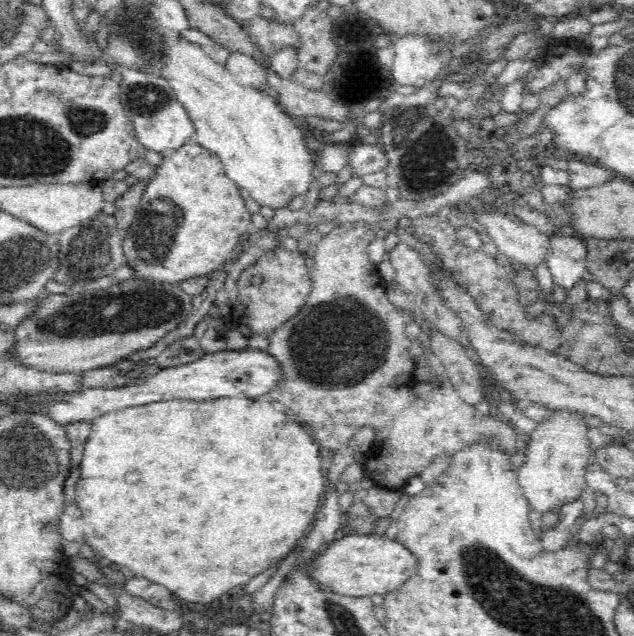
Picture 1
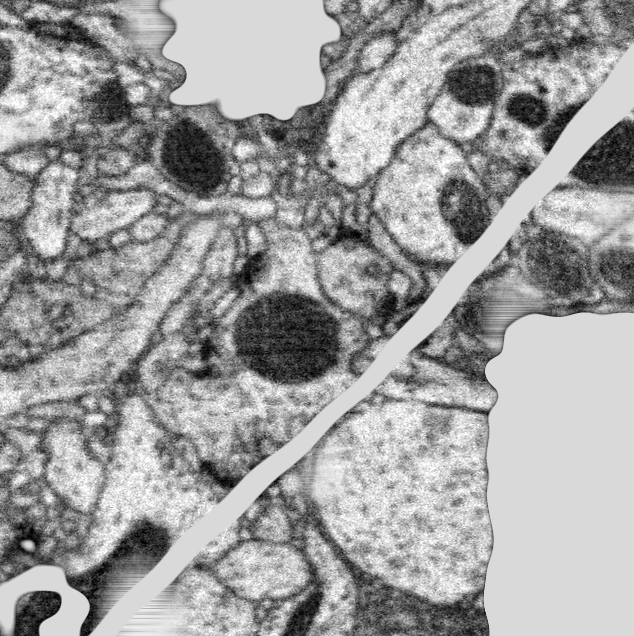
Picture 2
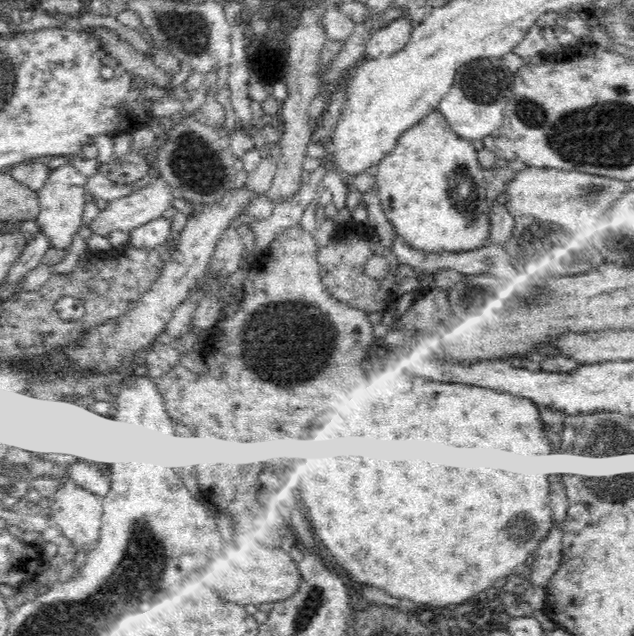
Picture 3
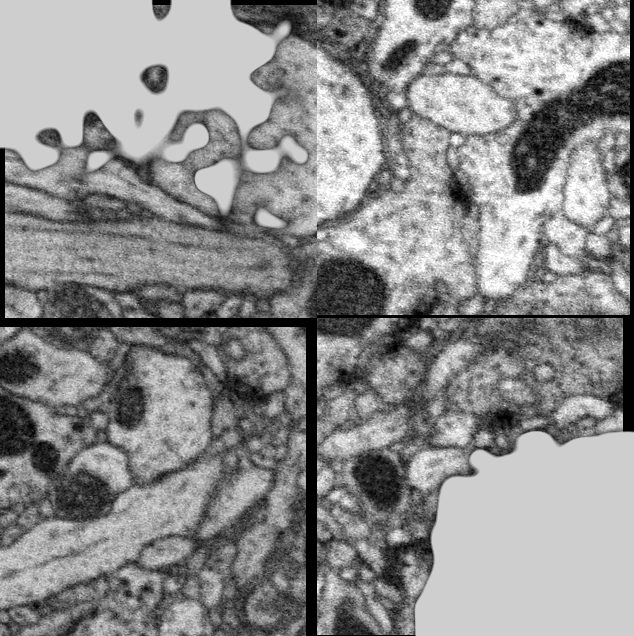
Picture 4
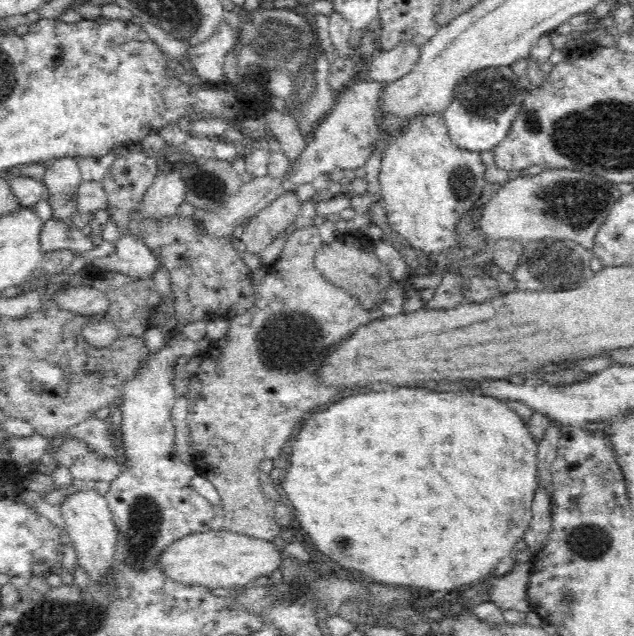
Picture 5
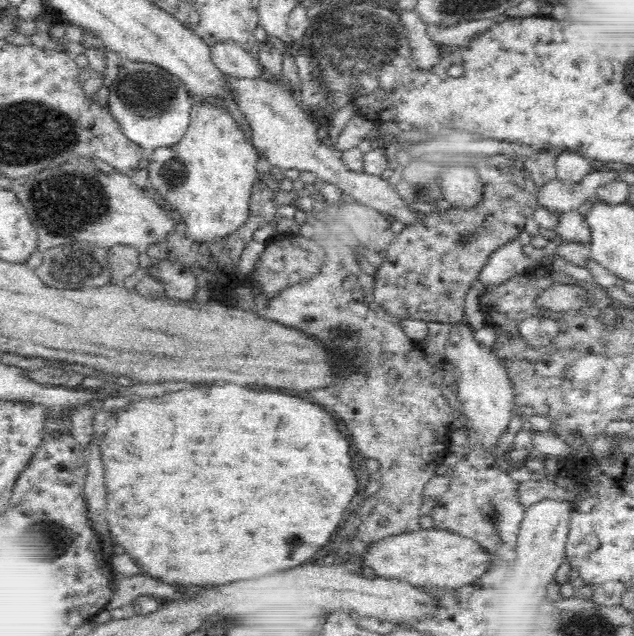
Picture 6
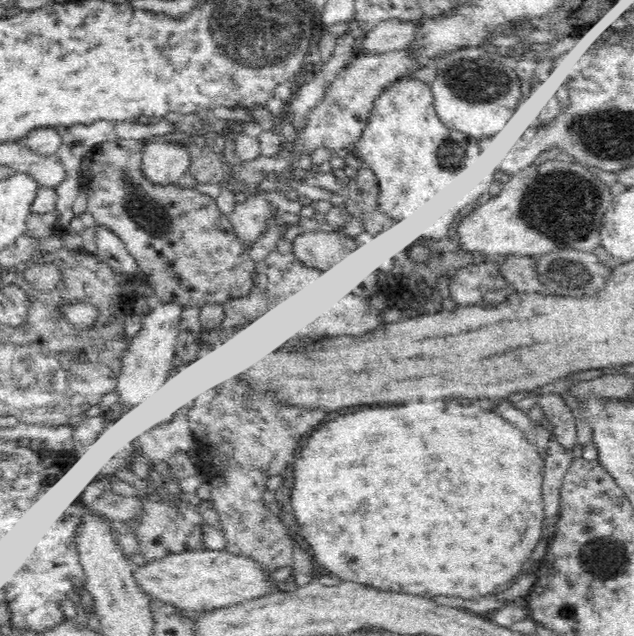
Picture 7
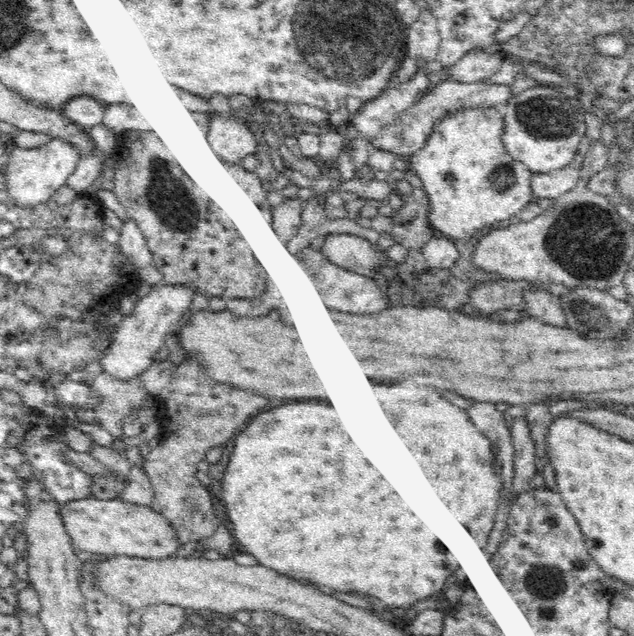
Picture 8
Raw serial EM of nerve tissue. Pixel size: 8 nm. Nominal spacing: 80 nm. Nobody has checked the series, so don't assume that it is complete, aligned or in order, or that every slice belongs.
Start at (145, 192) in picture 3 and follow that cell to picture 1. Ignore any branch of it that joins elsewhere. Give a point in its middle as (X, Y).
(527, 248)

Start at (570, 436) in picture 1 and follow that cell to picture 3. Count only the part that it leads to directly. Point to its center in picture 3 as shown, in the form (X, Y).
(77, 511)

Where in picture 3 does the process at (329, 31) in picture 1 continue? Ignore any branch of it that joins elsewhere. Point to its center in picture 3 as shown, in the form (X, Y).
(307, 40)

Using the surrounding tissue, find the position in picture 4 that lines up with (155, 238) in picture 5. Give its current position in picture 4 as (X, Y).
(441, 436)

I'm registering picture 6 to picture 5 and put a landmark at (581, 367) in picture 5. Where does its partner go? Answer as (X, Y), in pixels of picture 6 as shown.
(52, 367)

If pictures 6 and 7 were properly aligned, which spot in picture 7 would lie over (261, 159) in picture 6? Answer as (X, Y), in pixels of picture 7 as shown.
(360, 145)

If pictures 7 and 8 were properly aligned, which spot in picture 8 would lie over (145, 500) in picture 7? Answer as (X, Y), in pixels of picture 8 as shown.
(92, 452)

